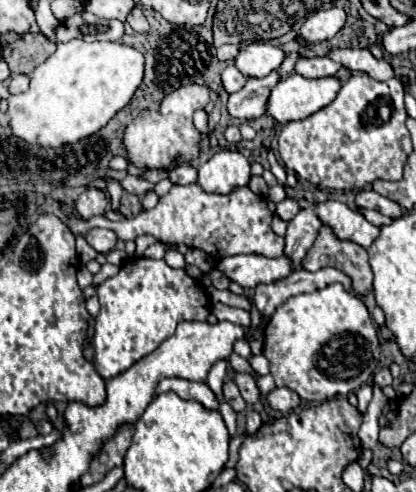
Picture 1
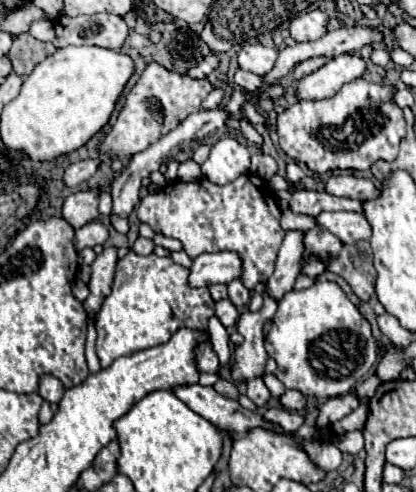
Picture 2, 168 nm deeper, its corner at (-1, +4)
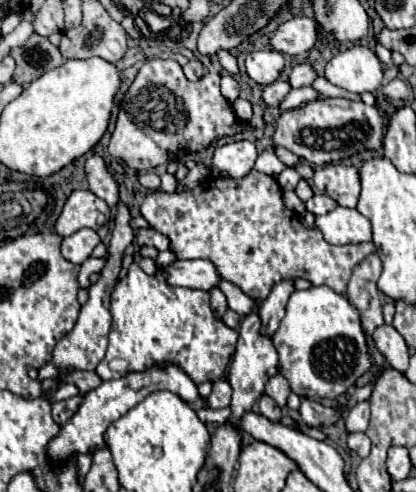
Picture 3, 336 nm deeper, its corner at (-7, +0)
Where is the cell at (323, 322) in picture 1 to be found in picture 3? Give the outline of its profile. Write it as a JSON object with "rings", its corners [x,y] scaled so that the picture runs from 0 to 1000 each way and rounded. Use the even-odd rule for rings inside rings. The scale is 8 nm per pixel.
{"rings":[[[748,581],[724,593],[704,593],[690,614],[690,638],[656,679],[656,699],[671,715],[671,760],[680,760],[714,805],[728,809],[810,809],[829,793],[853,785],[853,772],[892,744],[882,715],[882,691],[863,654],[858,630],[825,598],[800,593],[791,581]]]}

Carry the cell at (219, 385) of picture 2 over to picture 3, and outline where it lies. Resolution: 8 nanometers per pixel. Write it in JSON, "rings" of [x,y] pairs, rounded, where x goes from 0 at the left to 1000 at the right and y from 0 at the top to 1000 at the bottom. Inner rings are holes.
{"rings":[[[526,768],[512,776],[512,793],[498,805],[498,829],[546,829],[555,817],[555,785],[541,768]]]}

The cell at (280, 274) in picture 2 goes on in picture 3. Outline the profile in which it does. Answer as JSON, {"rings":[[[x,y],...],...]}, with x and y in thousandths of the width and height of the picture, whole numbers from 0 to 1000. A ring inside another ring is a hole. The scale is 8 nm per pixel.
{"rings":[[[680,569],[671,577],[661,577],[661,585],[651,589],[647,606],[632,610],[627,626],[623,626],[623,646],[627,646],[627,671],[632,683],[656,683],[661,671],[671,667],[671,654],[685,642],[685,618],[695,610],[695,598],[704,593],[704,573],[700,569]]]}

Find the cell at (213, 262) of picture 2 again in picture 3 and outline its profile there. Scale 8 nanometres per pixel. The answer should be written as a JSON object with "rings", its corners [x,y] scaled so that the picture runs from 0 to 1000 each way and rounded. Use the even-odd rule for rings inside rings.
{"rings":[[[421,528],[392,549],[401,549],[401,573],[411,581],[507,589],[531,569],[502,528]]]}

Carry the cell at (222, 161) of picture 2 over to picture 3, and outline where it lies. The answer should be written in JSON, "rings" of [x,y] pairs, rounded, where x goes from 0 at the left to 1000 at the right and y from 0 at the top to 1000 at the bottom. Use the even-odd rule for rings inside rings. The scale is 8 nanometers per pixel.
{"rings":[[[599,285],[536,293],[512,313],[512,358],[584,362],[613,333],[618,305]]]}

